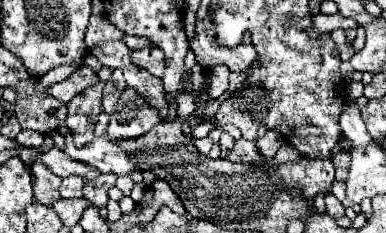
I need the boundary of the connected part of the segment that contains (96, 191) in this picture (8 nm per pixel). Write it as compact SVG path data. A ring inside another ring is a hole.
M101 174L97 180L87 180L85 188L83 188L83 198L91 202L91 206L103 208L107 206L107 190L111 186L115 186L115 178L113 174Z

